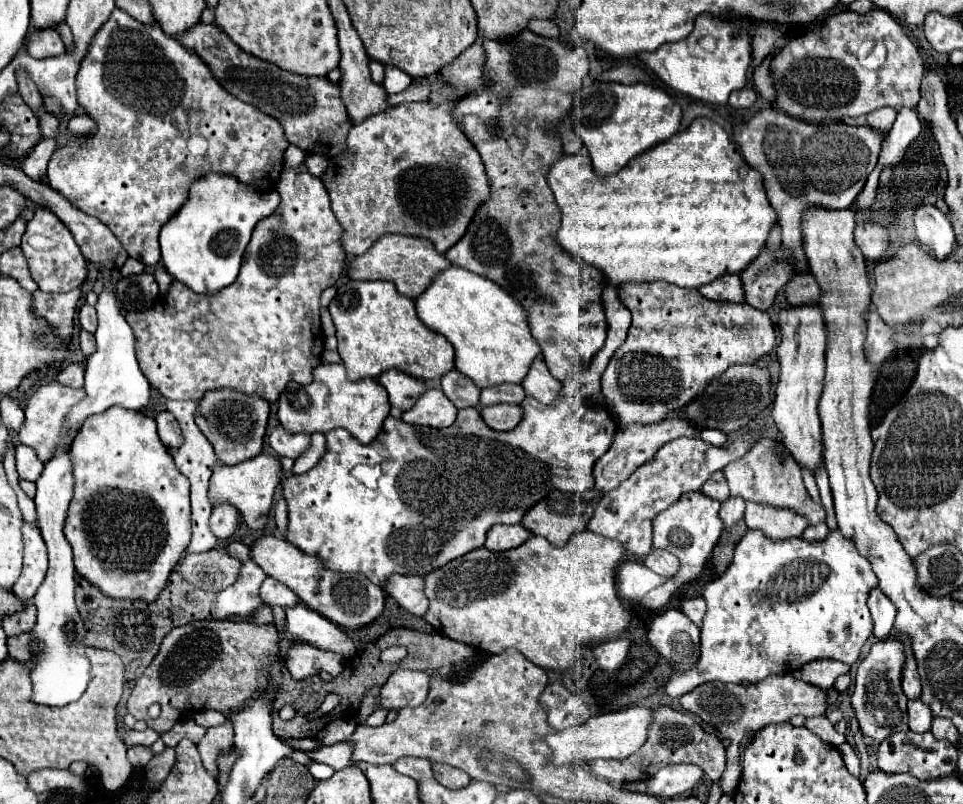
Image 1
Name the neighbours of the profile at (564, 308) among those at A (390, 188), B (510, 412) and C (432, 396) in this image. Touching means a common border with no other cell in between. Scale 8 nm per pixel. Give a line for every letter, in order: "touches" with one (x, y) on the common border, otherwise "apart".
A: touches (482, 164)
B: apart
C: apart

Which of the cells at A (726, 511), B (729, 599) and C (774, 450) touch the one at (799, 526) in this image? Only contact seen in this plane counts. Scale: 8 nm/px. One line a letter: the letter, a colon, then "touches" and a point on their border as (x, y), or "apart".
A: touches (744, 511)
B: touches (771, 538)
C: touches (781, 507)

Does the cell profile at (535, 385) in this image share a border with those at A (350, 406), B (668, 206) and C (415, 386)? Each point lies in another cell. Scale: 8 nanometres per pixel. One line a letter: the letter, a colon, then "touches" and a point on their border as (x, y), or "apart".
A: apart
B: apart
C: apart

